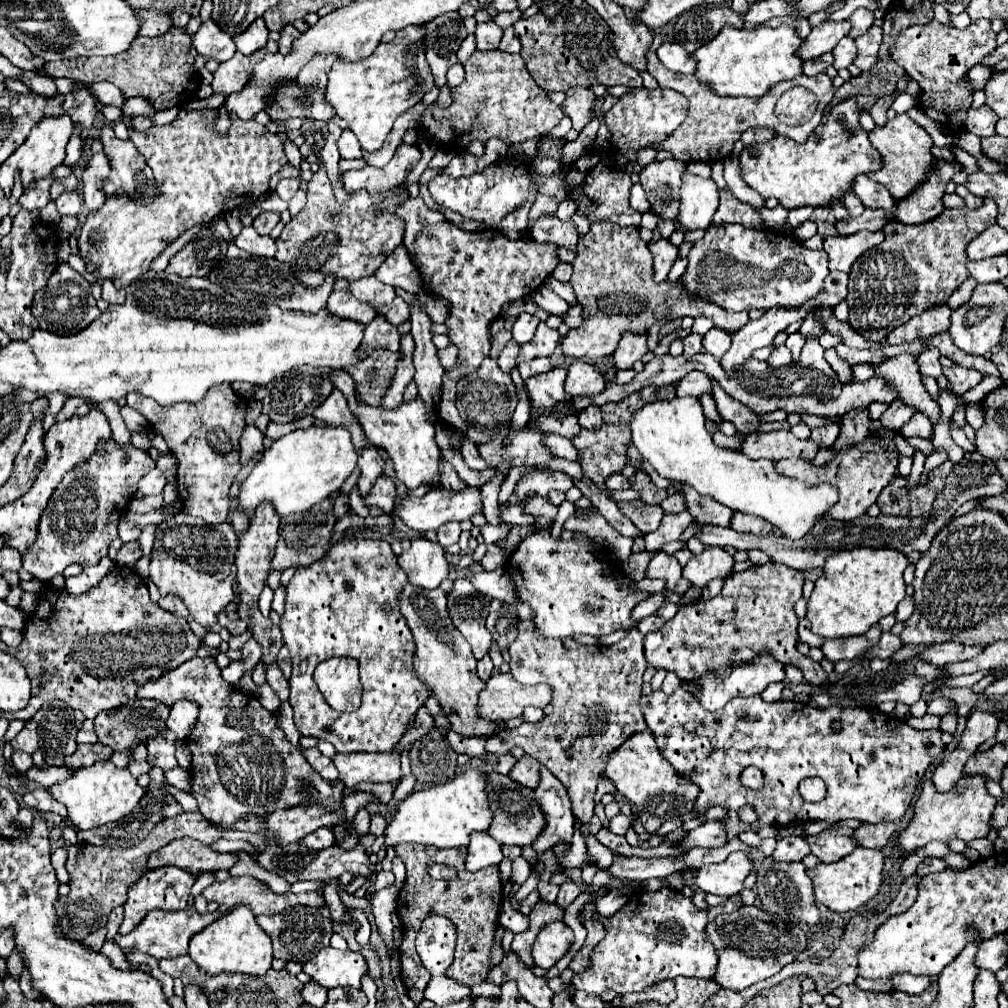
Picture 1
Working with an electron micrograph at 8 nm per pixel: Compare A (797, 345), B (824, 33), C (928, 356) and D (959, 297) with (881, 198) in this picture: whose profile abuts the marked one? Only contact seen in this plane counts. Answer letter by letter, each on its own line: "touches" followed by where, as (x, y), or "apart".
A: apart
B: apart
C: apart
D: apart

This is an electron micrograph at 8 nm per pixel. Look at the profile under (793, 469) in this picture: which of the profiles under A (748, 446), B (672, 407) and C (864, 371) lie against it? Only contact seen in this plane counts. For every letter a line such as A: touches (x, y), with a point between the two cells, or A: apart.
A: touches (793, 457)
B: touches (808, 485)
C: apart

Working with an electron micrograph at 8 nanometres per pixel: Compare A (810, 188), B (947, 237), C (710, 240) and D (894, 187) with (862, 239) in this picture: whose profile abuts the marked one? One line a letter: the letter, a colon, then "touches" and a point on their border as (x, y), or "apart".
A: apart
B: touches (867, 250)
C: touches (827, 259)
D: apart

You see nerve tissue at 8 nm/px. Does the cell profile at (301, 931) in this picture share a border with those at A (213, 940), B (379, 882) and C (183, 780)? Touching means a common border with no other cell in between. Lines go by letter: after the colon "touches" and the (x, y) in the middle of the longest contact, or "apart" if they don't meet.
A: touches (267, 933)
B: apart
C: apart

